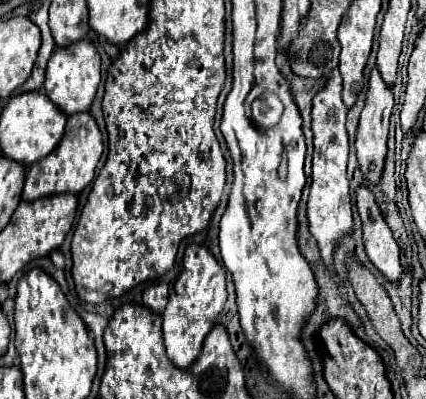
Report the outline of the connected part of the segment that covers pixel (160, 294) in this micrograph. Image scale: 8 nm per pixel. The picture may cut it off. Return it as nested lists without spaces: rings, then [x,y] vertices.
[[[152,284],[144,290],[144,306],[152,312],[162,312],[168,300],[168,286],[166,284]]]

